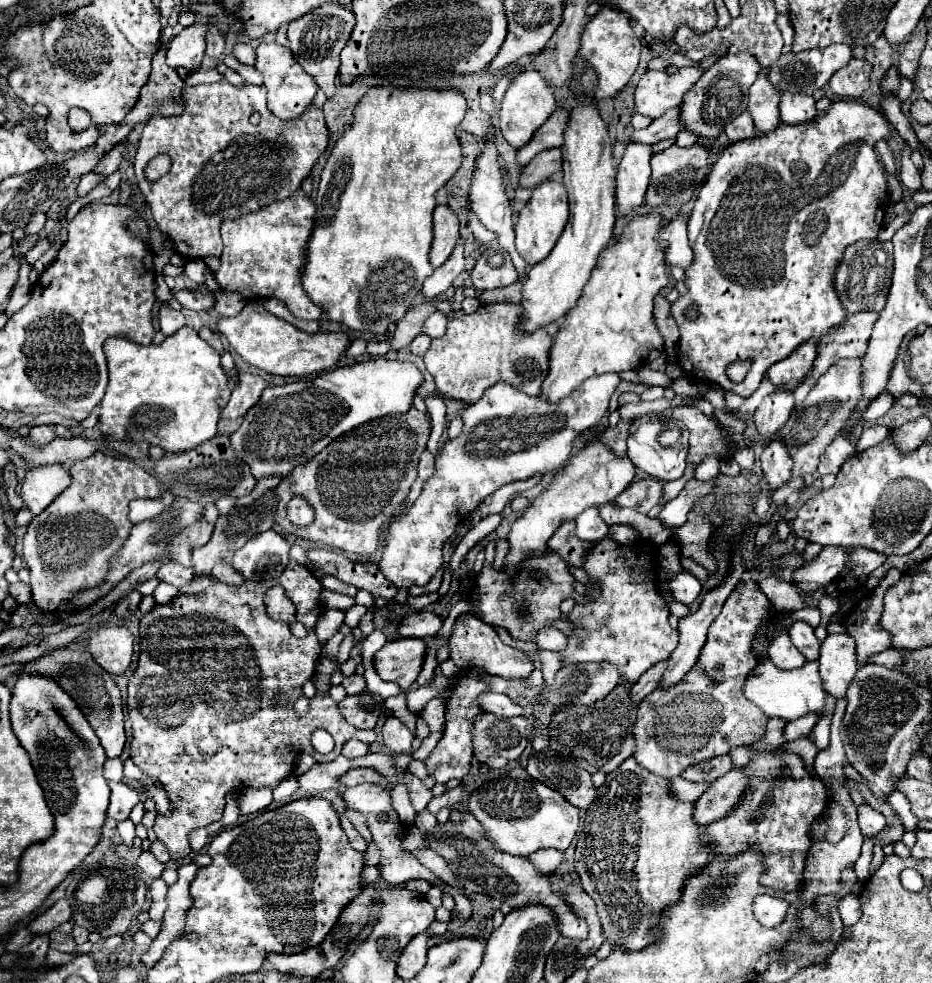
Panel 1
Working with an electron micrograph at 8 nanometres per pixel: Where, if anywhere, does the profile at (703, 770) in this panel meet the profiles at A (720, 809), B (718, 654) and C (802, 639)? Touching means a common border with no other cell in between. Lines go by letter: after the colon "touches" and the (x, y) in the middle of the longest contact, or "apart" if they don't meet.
A: touches (722, 774)
B: touches (703, 761)
C: apart

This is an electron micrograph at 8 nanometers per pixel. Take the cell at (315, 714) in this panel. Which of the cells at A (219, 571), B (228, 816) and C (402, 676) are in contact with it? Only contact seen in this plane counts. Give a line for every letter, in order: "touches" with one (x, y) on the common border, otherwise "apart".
A: touches (227, 583)
B: touches (224, 808)
C: apart

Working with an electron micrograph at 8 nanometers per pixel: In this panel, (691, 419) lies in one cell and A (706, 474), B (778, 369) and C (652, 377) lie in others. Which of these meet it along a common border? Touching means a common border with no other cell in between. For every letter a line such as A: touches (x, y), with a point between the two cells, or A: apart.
A: touches (708, 456)
B: apart
C: apart

